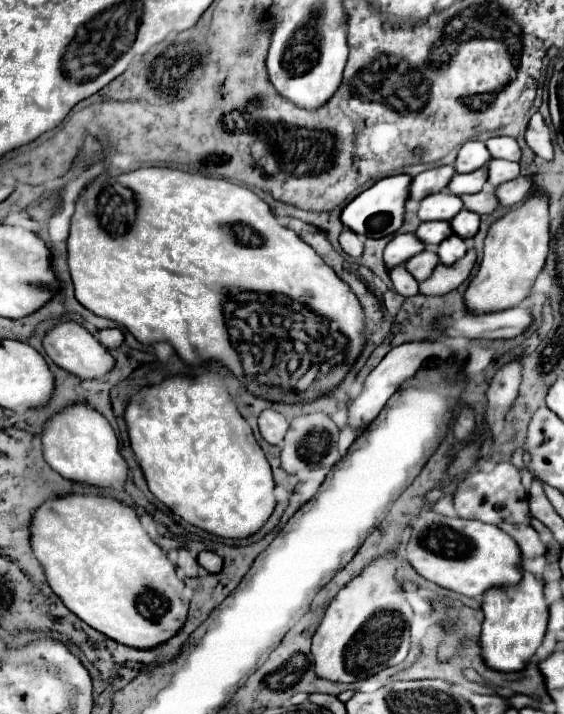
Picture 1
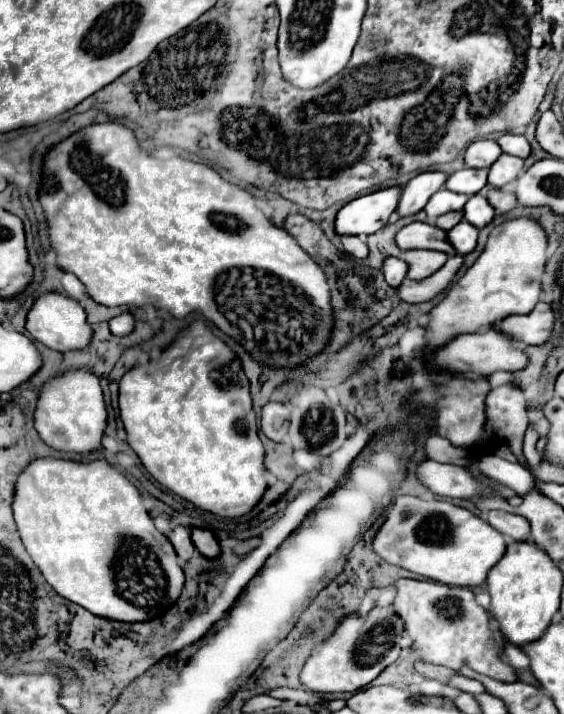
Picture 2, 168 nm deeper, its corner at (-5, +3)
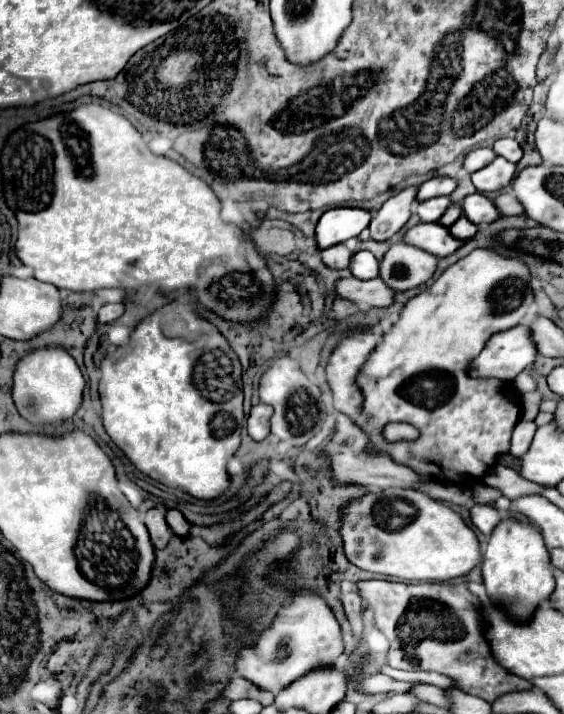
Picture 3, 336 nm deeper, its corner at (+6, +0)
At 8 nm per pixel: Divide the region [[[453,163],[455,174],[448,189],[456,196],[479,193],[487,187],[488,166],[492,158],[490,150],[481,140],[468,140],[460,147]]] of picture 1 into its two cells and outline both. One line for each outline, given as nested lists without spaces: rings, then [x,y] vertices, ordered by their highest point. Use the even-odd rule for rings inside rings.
[[[468,140],[460,147],[456,161],[453,163],[455,173],[470,173],[487,166],[492,158],[490,150],[481,140]]]
[[[485,166],[470,173],[455,173],[447,187],[453,195],[469,195],[479,193],[487,187],[487,180],[488,166]]]

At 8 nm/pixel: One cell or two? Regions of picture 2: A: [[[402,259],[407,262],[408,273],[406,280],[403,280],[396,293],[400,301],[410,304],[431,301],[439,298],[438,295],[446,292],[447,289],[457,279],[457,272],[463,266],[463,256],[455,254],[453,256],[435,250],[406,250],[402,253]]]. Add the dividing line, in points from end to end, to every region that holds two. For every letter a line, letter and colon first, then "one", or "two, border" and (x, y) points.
A: two, border (449, 255), (433, 273), (426, 277), (416, 280), (407, 278)

